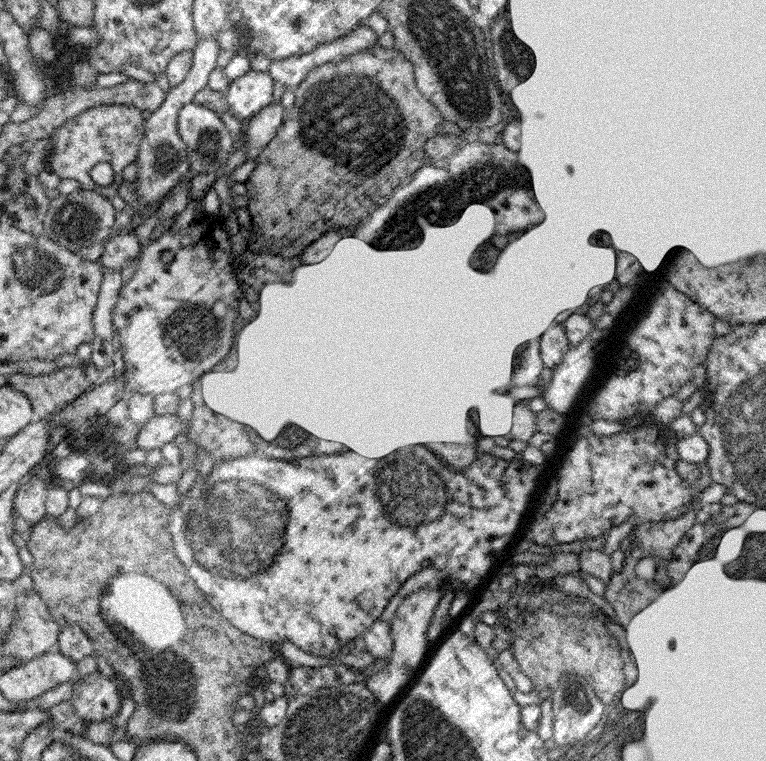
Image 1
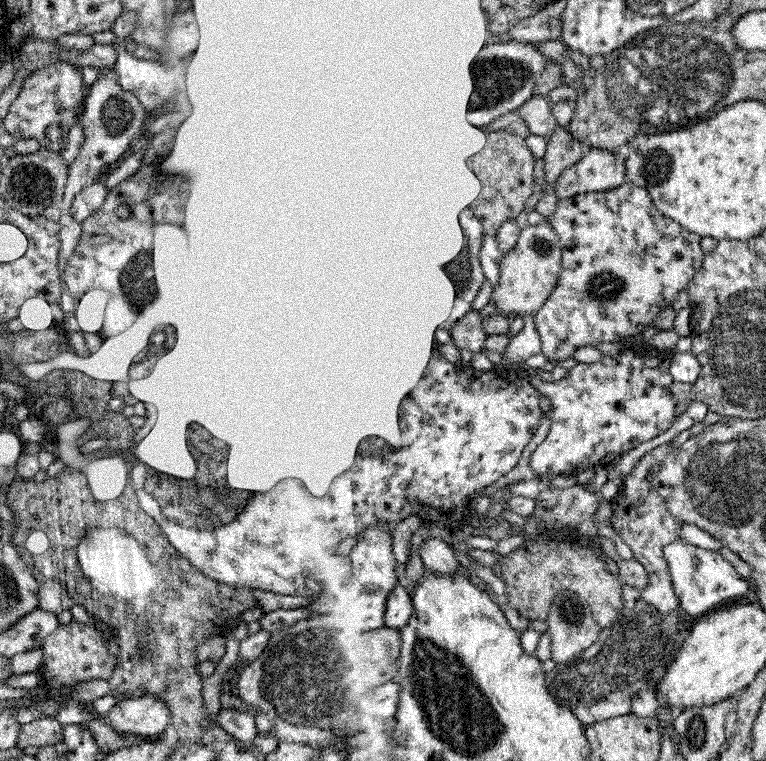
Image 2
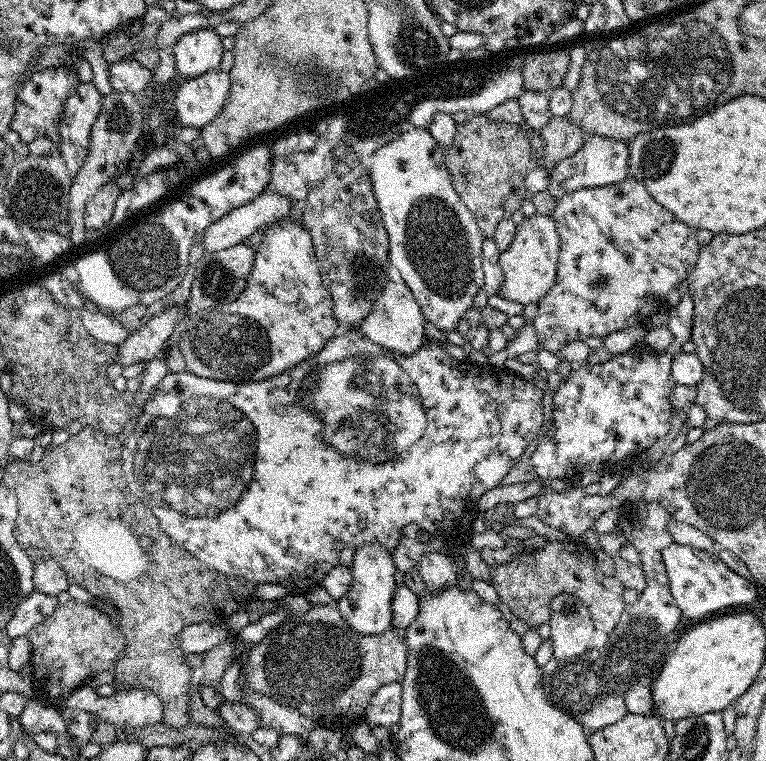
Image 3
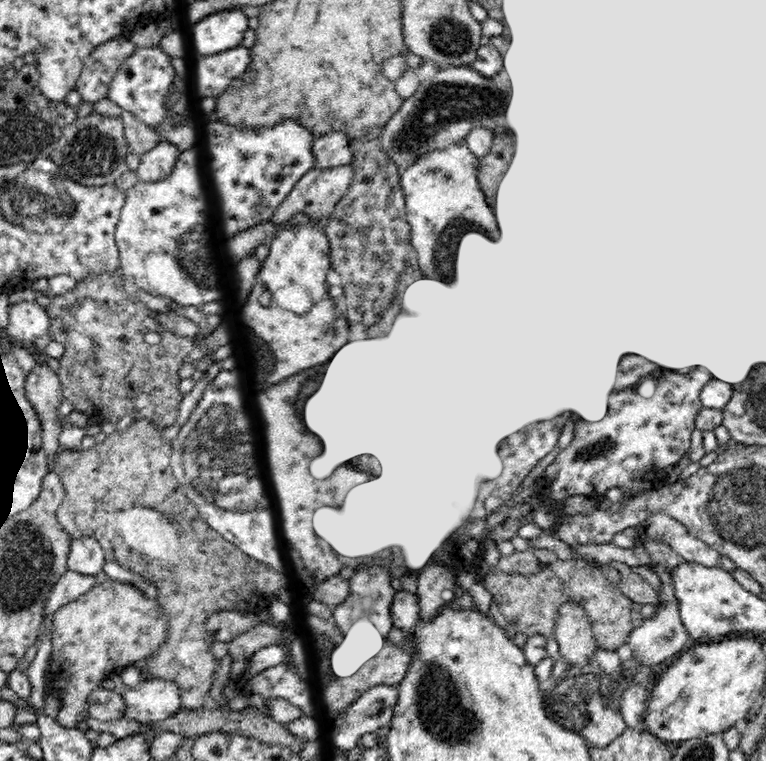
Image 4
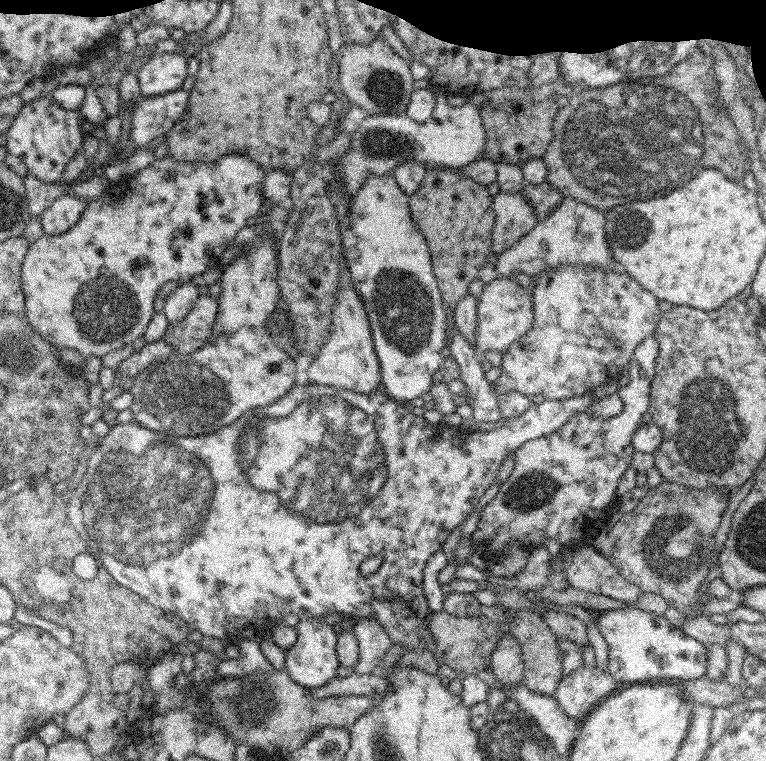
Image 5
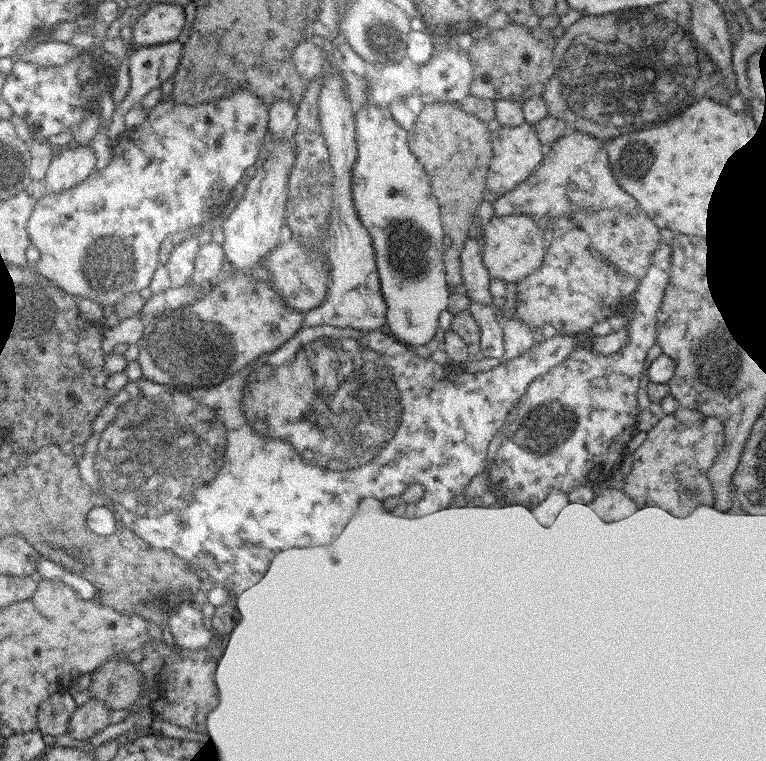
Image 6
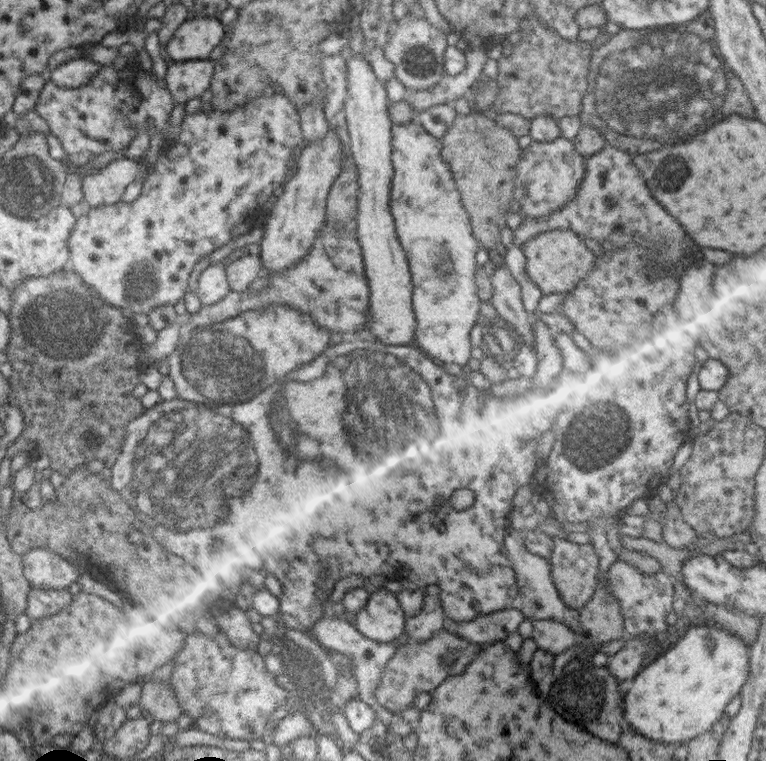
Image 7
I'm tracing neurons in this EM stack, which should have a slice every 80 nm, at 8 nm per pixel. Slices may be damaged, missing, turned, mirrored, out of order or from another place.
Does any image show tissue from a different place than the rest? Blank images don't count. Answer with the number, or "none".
none

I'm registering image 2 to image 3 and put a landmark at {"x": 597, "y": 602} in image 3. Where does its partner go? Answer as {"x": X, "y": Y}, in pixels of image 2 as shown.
{"x": 596, "y": 599}

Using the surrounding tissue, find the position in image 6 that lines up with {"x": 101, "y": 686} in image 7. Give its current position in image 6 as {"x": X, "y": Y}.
{"x": 55, "y": 679}

